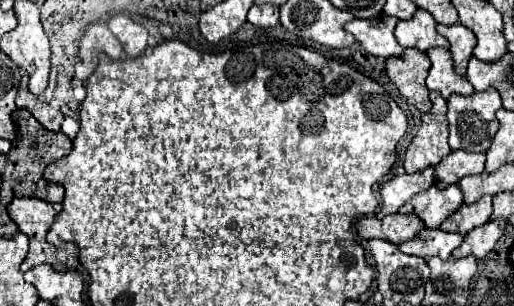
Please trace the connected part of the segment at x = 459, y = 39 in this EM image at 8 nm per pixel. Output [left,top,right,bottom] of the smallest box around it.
[437,24,475,76]

